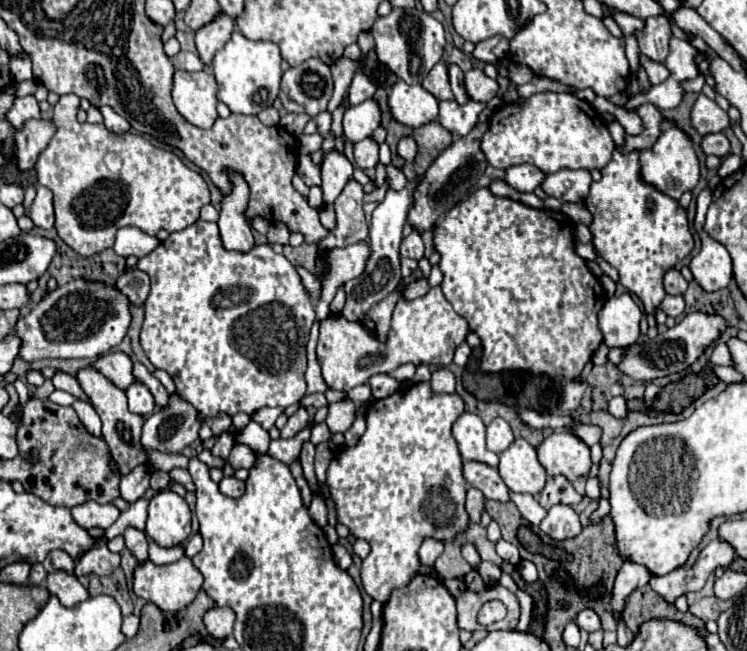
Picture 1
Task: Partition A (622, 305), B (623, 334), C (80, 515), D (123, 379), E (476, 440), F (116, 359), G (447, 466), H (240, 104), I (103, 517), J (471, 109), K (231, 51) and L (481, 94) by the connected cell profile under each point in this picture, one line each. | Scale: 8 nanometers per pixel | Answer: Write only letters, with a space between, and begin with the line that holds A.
A B
C I
D F
E
G
H K
J
L

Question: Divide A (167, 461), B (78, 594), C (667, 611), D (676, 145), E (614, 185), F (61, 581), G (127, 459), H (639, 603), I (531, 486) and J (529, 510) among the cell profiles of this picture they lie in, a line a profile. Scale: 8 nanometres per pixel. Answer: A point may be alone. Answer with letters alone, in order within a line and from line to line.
A
B F
C H
D
E
G
I
J

